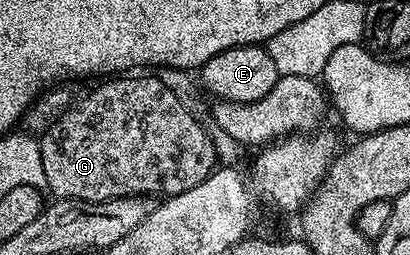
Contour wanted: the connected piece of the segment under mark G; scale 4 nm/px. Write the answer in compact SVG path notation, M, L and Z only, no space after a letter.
M134 73L129 77L114 77L104 83L95 91L90 91L78 104L67 106L66 110L41 132L38 148L40 157L44 161L44 175L46 177L46 187L51 191L54 199L79 199L80 201L112 201L113 199L129 199L131 195L141 195L143 197L153 196L153 191L159 191L159 196L169 197L179 195L204 181L210 176L210 172L215 170L219 157L213 147L213 141L208 134L207 128L196 121L187 110L180 105L179 99L158 80L154 73Z

